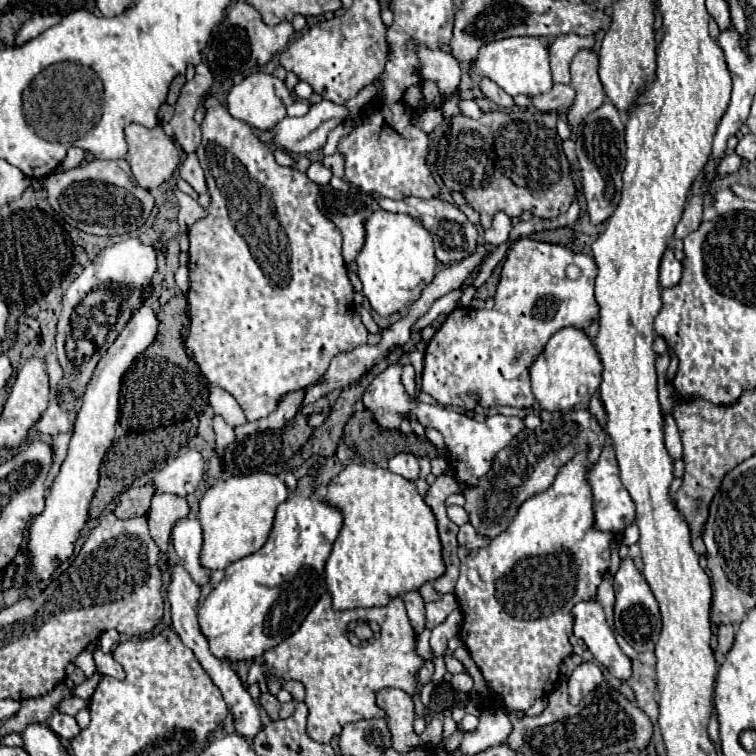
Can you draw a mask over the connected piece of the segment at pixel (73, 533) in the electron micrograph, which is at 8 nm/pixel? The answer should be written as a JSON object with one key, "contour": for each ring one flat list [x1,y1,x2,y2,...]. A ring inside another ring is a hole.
{"contour":[[156,278,144,286,144,296,138,306,138,310,132,314,124,330,118,334,114,344,108,348,108,352,98,362,86,392,84,392,84,404,76,416,74,434,68,444,68,454,62,462,62,468,50,488,50,494,46,498,46,508,40,516,34,518,30,530,28,530,28,546,32,554,32,564,28,568,28,582,40,582,48,580,50,574,64,562,74,550,74,542,78,538,78,532,84,528,88,518,90,500,98,488,98,468,102,464,102,458,106,450,112,444,118,412,120,412,120,384,122,376,134,362,138,354,142,354,156,338,158,334,158,316,156,316,156,294,160,290,160,284]]}

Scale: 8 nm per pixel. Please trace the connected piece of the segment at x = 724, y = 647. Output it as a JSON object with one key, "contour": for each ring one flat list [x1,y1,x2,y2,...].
{"contour":[[724,624,724,626,720,626,718,628,718,648,720,648,720,652,722,654,728,654,728,650,732,648,732,644,734,644,734,628,730,626,730,624]]}

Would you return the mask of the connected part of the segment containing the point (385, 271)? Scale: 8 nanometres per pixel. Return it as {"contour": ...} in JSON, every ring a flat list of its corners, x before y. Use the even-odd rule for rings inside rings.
{"contour":[[386,210,374,212,366,220,366,242,356,258,358,276,364,284,362,292,370,300,374,312,384,318,404,312,416,302,422,290,434,280,436,256,430,232,408,214,392,214]]}

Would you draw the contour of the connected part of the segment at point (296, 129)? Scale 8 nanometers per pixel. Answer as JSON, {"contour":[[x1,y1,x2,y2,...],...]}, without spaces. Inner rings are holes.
{"contour":[[324,100,312,104,310,112,300,118,286,116,276,126,276,146,284,148,290,154,308,154,326,144,326,136,332,128,344,122,348,112,344,106]]}

